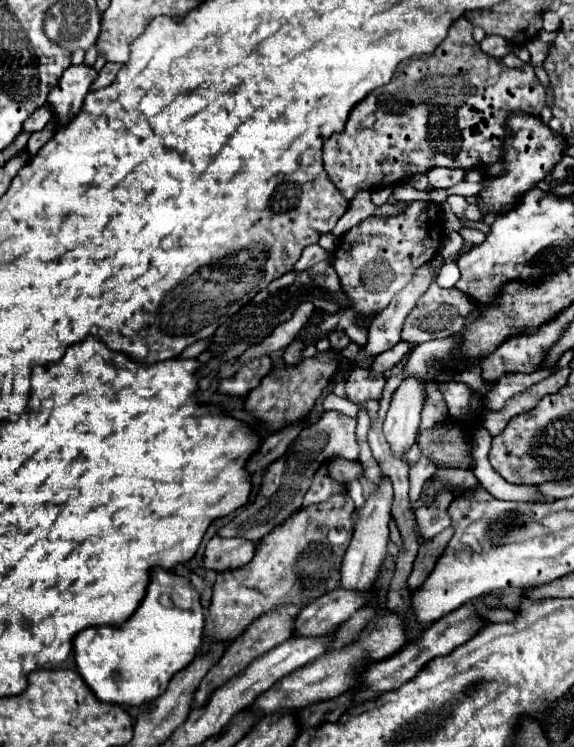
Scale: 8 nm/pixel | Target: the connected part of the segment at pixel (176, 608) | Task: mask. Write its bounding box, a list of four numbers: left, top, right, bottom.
[74,568,204,707]

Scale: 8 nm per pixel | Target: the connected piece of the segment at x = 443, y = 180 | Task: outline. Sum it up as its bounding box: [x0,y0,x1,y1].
[428,167,465,189]

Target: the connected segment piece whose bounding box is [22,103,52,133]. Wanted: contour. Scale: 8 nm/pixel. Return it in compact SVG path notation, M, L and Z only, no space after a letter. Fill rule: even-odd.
M48 103L46 105L42 105L42 107L38 107L38 111L24 123L24 133L34 133L34 131L40 131L50 119L52 119L52 115L50 115L52 111L50 111L50 107L48 107Z

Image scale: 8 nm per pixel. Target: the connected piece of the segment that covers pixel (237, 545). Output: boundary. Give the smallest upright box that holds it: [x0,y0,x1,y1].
[204,535,256,571]

